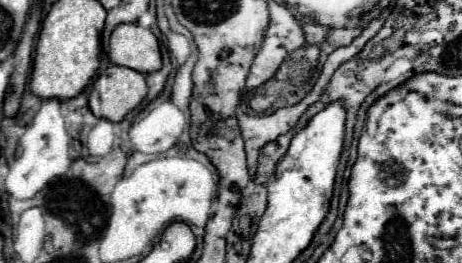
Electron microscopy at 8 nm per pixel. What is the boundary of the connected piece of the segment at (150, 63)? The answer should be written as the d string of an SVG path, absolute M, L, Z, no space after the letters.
M120 24L110 36L108 56L112 64L138 70L142 74L162 68L158 38L138 24Z

